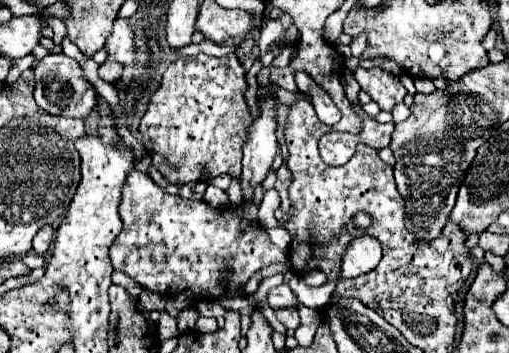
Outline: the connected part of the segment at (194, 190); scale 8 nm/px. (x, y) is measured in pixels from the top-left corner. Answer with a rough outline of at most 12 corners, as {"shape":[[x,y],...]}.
{"shape":[[190,183],[180,187],[184,199],[202,199],[204,183]]}

